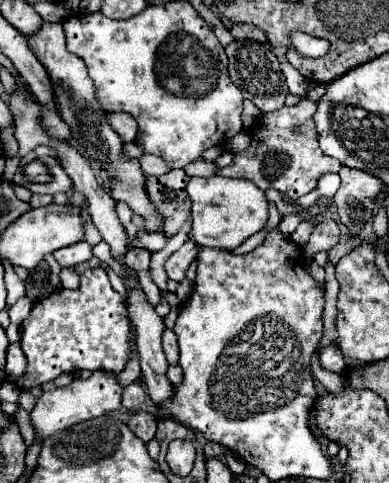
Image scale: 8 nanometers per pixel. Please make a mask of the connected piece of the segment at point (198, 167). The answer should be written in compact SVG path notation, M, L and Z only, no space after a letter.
M203 158L195 160L195 162L189 162L185 168L183 168L189 176L213 176L217 166L213 162L207 162Z

